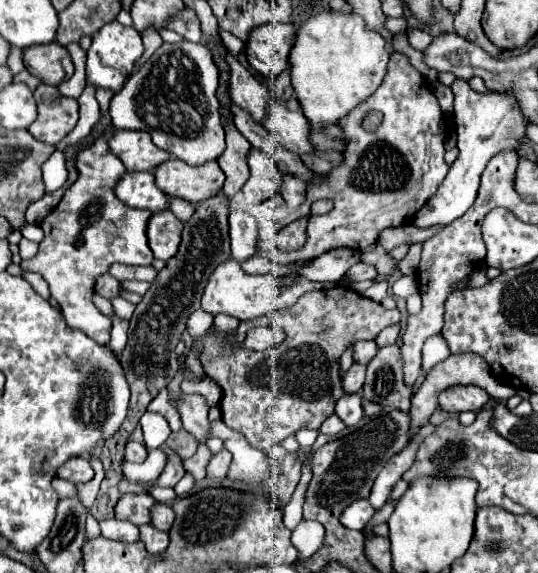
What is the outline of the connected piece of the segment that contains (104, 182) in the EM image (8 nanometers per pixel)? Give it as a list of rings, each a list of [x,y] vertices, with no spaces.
[[[112,128],[100,140],[96,140],[94,146],[90,146],[88,150],[78,154],[78,158],[76,158],[78,180],[66,190],[60,204],[42,220],[40,228],[44,230],[44,240],[40,242],[40,252],[30,260],[22,260],[22,264],[20,264],[22,270],[42,274],[42,278],[48,282],[50,296],[58,303],[68,326],[82,330],[98,344],[110,342],[112,320],[108,316],[104,316],[102,312],[98,312],[92,304],[92,290],[94,290],[96,278],[100,274],[108,272],[110,264],[114,264],[114,262],[152,264],[152,258],[154,258],[152,250],[148,248],[148,240],[146,240],[146,222],[152,212],[150,210],[132,210],[130,206],[124,206],[114,194],[114,184],[120,178],[120,174],[126,172],[126,168],[110,152],[110,148],[106,144],[110,134],[112,134]]]

